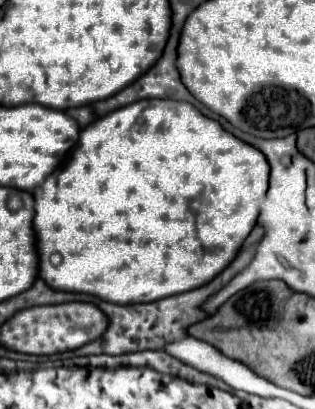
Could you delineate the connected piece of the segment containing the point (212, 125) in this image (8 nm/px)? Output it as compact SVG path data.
M152 98L152 100L138 100L134 104L118 108L98 118L90 126L86 126L80 132L70 162L58 166L58 170L54 170L54 174L46 178L44 186L32 192L34 208L36 208L34 230L38 234L38 254L42 260L40 278L44 278L46 284L56 290L94 294L100 300L108 300L114 304L154 302L164 296L174 296L178 292L204 286L206 282L214 280L236 258L240 246L252 232L260 214L260 204L264 202L268 190L268 176L270 176L268 166L270 164L266 162L266 158L262 158L262 152L256 146L226 132L216 120L206 118L198 108L194 108L188 102L178 102L170 98Z

